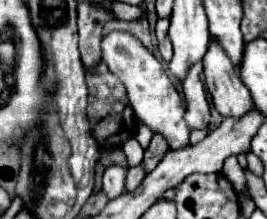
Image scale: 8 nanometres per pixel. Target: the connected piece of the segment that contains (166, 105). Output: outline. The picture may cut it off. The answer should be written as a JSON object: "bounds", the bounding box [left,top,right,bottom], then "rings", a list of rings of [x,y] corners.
{"bounds":[102,30,190,150],"rings":[[[122,30],[106,34],[102,38],[102,62],[126,86],[130,106],[134,108],[138,120],[150,126],[152,132],[160,132],[168,140],[172,150],[188,146],[190,130],[184,122],[184,104],[180,100],[180,94],[168,78],[168,74],[164,72],[162,64],[148,52],[148,48],[134,34]]]}

